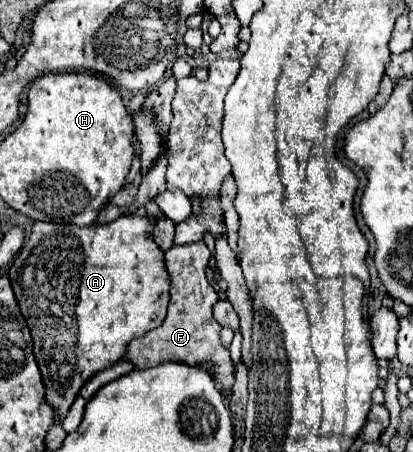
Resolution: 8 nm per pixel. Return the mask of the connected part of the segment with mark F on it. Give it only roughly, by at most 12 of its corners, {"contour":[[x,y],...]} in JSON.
{"contour":[[203,241],[165,253],[171,301],[161,327],[133,339],[139,369],[213,361],[217,385],[233,363],[213,317]]}

